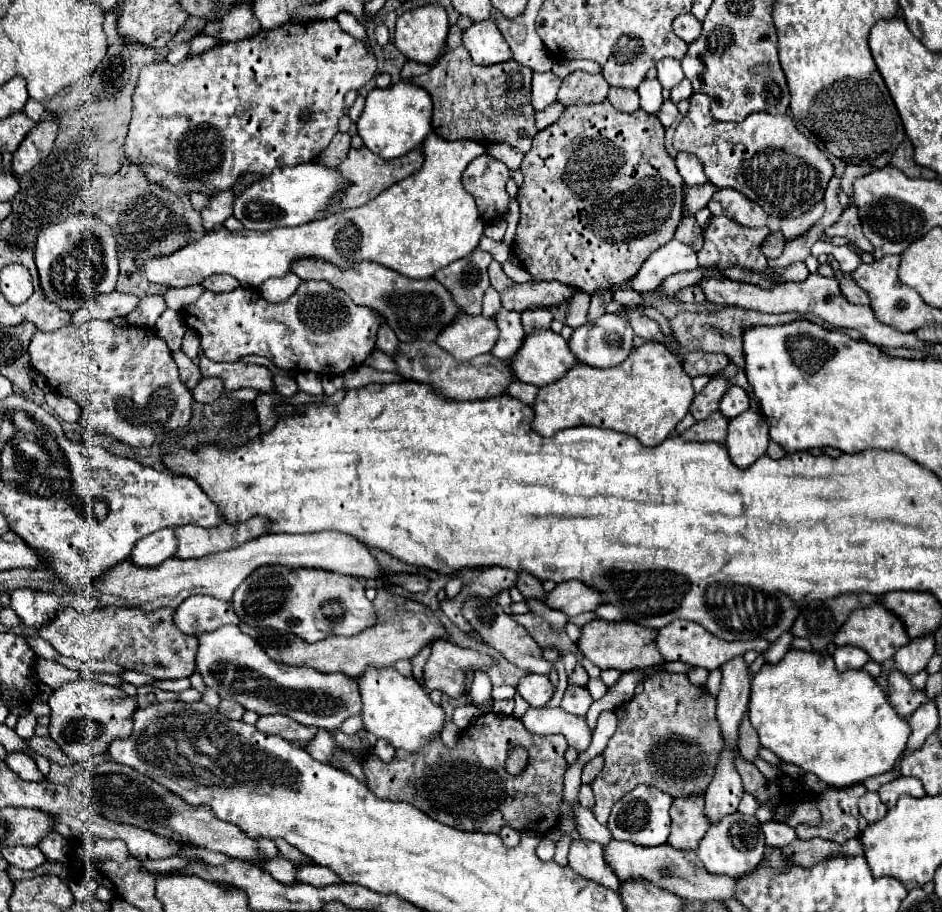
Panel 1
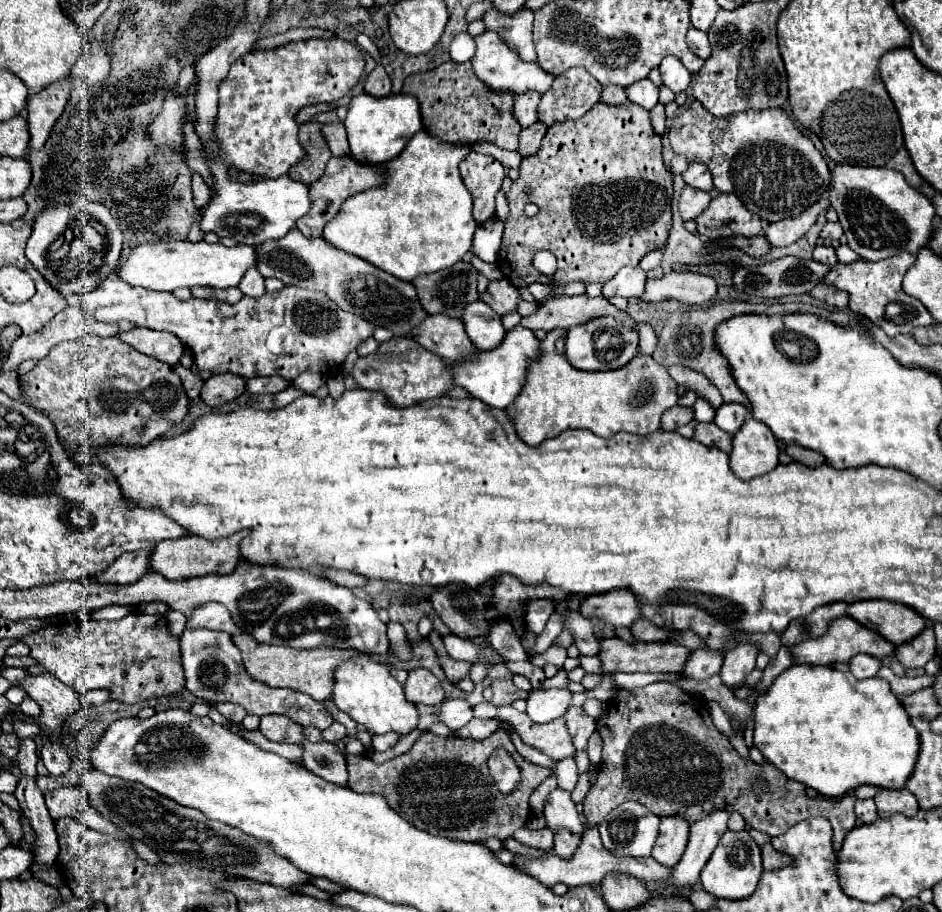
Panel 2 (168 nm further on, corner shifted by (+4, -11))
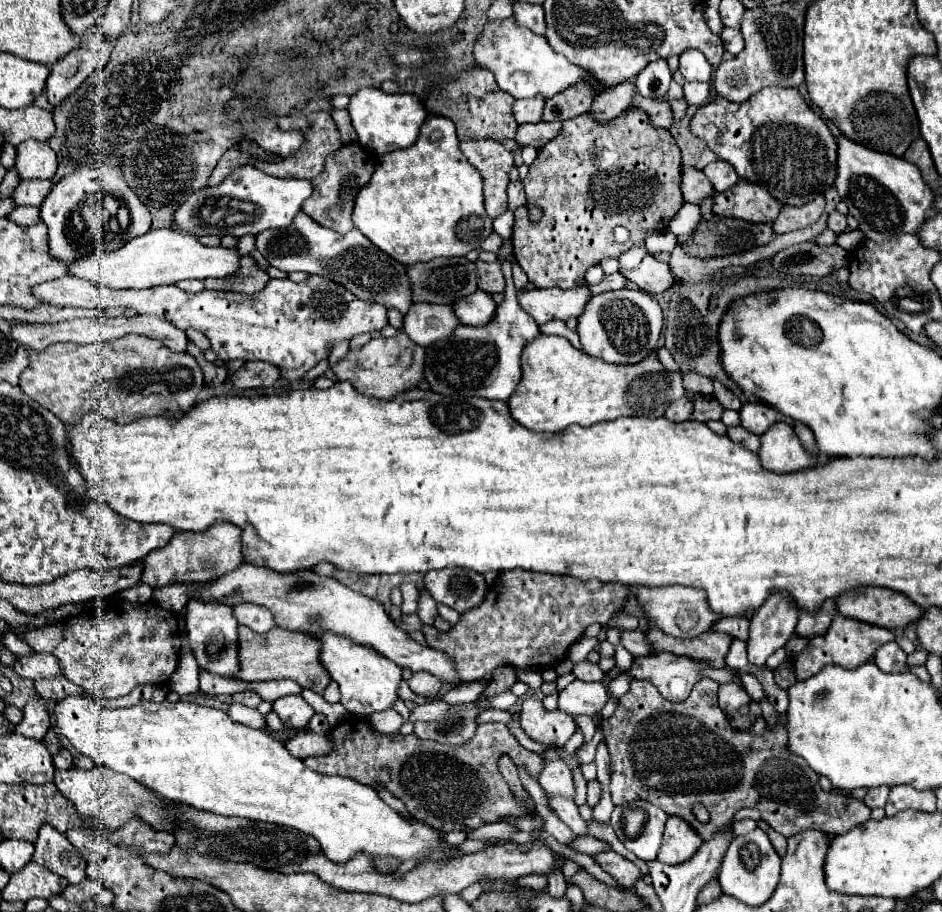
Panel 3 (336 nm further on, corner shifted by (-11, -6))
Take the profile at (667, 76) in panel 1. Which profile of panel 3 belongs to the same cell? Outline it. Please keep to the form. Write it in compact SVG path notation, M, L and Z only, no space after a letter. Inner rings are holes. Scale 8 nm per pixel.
M687 49L683 51L683 55L679 55L679 71L683 73L685 81L711 81L713 67L705 59L705 55L695 49Z

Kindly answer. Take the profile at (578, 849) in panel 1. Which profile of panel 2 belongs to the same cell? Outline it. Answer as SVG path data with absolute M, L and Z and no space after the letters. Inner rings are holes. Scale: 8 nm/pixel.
M556 828L554 830L554 852L558 856L564 856L564 860L568 856L572 856L572 852L578 848L580 844L580 836L570 832L568 828Z

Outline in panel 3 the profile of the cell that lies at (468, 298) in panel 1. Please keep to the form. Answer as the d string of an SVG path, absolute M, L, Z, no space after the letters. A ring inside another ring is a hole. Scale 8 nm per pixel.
M465 257L453 259L433 259L427 263L417 263L407 269L409 279L413 283L413 301L415 303L445 303L453 305L455 299L463 299L477 291L477 267L473 261Z

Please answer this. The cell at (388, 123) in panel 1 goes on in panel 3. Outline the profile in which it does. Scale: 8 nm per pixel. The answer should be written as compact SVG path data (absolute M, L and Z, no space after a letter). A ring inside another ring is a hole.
M361 87L351 97L349 115L351 115L351 123L357 131L359 143L367 151L383 155L383 153L411 147L419 135L419 129L427 117L427 111L417 95L411 95L411 93L389 95L377 87Z

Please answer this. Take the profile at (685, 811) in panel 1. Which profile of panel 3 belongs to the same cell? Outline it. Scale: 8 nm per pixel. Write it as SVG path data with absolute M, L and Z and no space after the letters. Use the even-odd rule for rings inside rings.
M673 815L673 817L669 817L669 821L665 825L663 845L659 849L657 859L667 865L679 865L679 863L691 859L701 843L703 843L703 839L697 837L695 829L685 819L679 819L677 815Z

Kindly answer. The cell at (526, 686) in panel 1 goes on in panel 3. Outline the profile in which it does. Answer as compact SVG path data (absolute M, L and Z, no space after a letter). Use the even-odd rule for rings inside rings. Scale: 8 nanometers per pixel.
M573 681L563 691L559 691L559 709L569 715L591 715L597 717L607 703L607 691L603 683Z

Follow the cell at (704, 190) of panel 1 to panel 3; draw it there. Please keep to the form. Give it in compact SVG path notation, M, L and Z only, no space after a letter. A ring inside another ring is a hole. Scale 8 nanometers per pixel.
M683 167L683 197L687 203L695 203L701 205L705 199L715 195L715 189L711 187L709 179L705 179L705 175L701 171L697 171L695 167Z

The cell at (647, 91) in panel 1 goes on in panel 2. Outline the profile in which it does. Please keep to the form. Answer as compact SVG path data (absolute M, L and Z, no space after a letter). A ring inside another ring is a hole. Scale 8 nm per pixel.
M650 78L634 82L626 88L626 94L630 102L640 104L644 110L652 110L658 104L658 86L654 86Z

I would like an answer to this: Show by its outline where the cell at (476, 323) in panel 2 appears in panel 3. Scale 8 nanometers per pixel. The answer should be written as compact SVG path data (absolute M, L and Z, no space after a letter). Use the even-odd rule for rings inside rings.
M475 291L475 295L469 295L467 299L459 299L457 303L453 303L453 307L459 321L469 327L483 327L491 323L497 311L497 303L485 291Z

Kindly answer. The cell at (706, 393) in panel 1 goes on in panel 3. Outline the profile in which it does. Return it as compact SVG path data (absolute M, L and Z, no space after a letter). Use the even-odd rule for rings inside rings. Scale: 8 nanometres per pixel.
M687 397L673 401L665 411L665 417L671 421L689 421L691 415L693 415L693 403Z

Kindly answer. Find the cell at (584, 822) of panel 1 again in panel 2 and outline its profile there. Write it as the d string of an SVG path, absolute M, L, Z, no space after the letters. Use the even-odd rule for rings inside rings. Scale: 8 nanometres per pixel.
M556 788L544 802L544 816L548 822L548 828L558 828L566 826L576 834L584 832L582 826L582 816L576 812L576 804L570 798L570 792Z

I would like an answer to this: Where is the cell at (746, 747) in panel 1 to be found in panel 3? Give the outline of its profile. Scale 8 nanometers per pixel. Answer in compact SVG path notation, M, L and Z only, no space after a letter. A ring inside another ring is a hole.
M657 653L635 657L631 675L641 681L651 681L659 693L669 701L683 701L691 693L697 679L703 677L703 669L713 669L711 663L687 659L675 653Z

